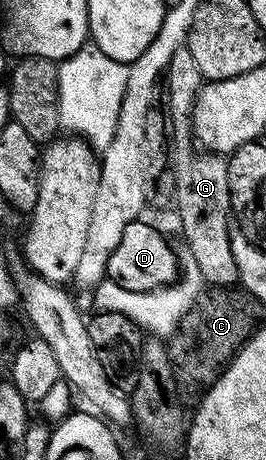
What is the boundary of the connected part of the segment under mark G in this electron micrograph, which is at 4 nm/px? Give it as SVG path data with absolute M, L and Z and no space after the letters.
M184 46L180 49L176 49L176 53L172 53L172 61L168 61L164 76L164 95L166 91L166 99L170 102L170 115L168 111L168 127L170 123L170 135L174 138L174 195L172 191L172 199L175 199L175 201L178 202L178 223L182 226L183 237L186 238L185 250L192 257L192 261L196 261L196 265L200 269L203 280L205 280L210 287L233 287L239 282L239 278L238 270L236 269L236 261L235 258L232 257L232 241L230 240L232 234L232 213L230 210L230 194L228 193L228 169L226 168L226 159L223 158L221 154L215 153L209 149L199 149L196 146L195 140L192 138L192 116L194 113L194 102L200 93L203 82L204 80L202 74L200 73L200 69L196 66L196 61L192 58L192 53L188 50L188 48Z

